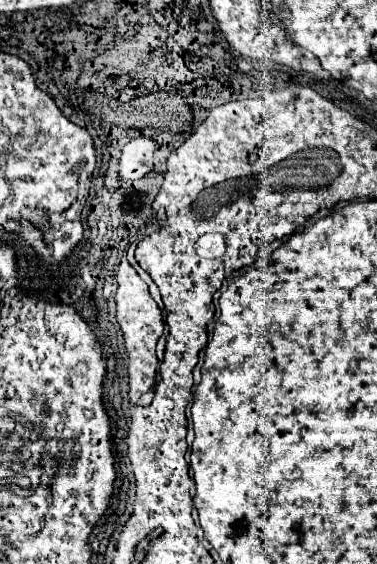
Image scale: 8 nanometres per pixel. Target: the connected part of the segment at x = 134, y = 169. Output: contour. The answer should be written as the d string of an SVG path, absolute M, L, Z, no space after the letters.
M133 139L123 147L119 159L119 175L127 181L141 179L155 165L155 143L151 139Z

